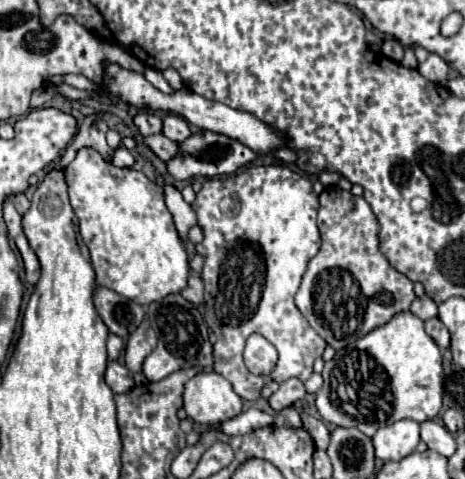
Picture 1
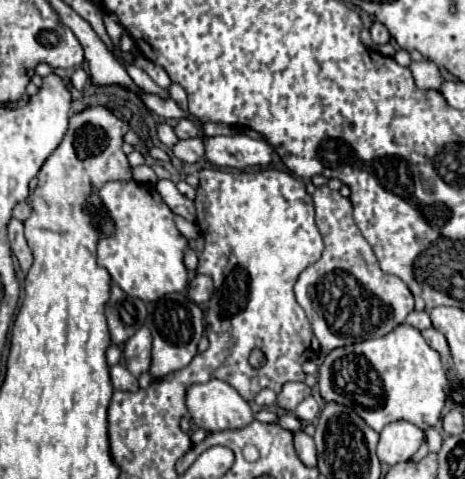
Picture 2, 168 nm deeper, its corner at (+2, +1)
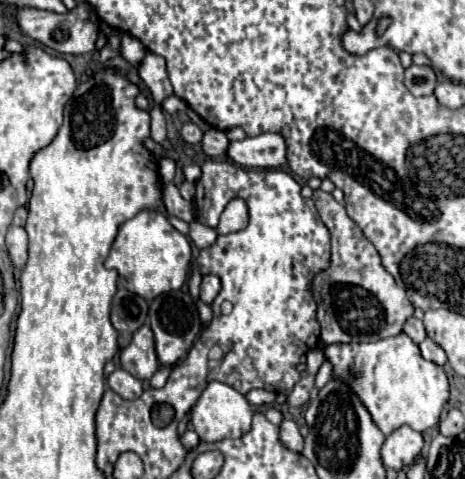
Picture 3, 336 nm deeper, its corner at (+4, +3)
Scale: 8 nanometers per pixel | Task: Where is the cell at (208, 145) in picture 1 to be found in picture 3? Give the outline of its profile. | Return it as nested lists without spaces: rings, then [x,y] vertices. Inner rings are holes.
[[[262,133],[242,141],[230,141],[228,157],[242,167],[280,167],[286,163],[286,143],[278,133]]]

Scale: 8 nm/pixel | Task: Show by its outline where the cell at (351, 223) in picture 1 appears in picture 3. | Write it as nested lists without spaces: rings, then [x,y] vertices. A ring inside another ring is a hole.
[[[322,189],[314,191],[312,201],[316,203],[316,209],[332,237],[330,265],[316,273],[310,281],[310,291],[318,303],[318,321],[322,331],[320,339],[326,345],[332,345],[352,341],[378,341],[398,335],[406,319],[414,313],[414,305],[396,285],[394,277],[382,267],[376,247],[348,217],[344,205]]]

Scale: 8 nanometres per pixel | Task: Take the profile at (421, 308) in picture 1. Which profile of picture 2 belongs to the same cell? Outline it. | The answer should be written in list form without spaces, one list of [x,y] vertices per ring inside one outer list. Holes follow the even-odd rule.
[[[412,311],[412,313],[406,317],[406,323],[408,323],[410,327],[418,329],[418,331],[424,331],[424,329],[428,329],[428,327],[432,325],[432,321],[430,321],[430,317],[428,317],[426,311]]]

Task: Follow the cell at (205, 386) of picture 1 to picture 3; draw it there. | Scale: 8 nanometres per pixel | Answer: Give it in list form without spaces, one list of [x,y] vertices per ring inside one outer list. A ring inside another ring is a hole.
[[[210,381],[206,385],[206,389],[202,391],[200,399],[196,401],[196,405],[192,407],[190,421],[192,421],[194,431],[200,435],[202,441],[220,441],[226,437],[236,439],[236,437],[242,437],[244,433],[248,433],[252,415],[254,415],[254,411],[242,393],[238,393],[236,389],[232,389],[226,383]]]

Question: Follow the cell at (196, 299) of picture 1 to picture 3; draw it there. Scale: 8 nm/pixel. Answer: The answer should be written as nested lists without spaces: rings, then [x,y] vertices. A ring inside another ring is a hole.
[[[204,275],[200,285],[200,301],[210,305],[218,295],[218,291],[220,291],[220,279],[216,275]]]

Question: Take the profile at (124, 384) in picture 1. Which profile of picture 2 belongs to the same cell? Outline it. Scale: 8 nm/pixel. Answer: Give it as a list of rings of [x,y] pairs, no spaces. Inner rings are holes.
[[[114,365],[110,367],[110,379],[114,389],[120,391],[138,391],[138,379],[130,375],[130,371],[124,365]]]

